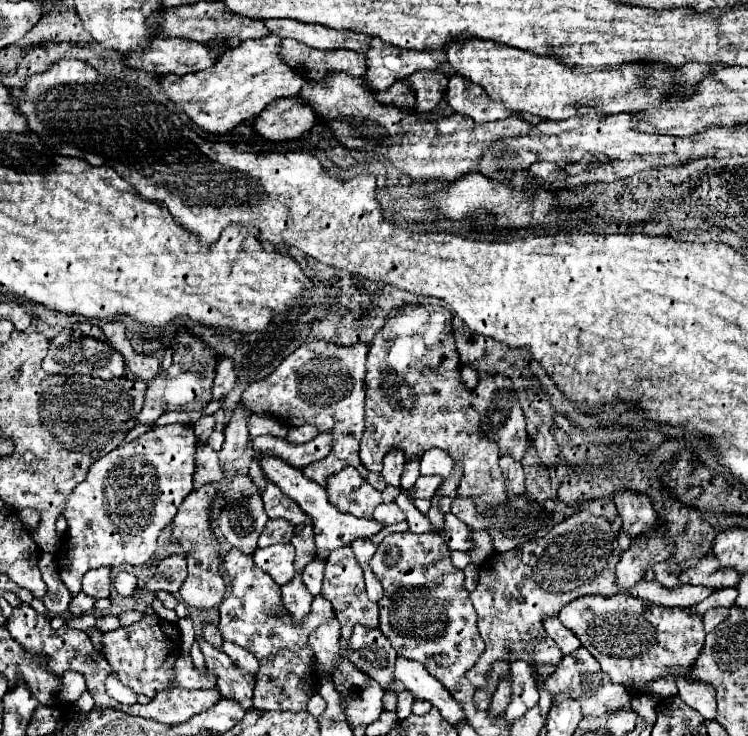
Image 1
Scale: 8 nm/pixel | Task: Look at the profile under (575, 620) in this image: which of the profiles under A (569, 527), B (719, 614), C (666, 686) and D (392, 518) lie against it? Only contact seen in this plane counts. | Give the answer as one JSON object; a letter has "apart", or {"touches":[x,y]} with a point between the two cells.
{"A":{"touches":[587,595]},"B":{"touches":[702,626]},"C":{"touches":[664,677]},"D":"apart"}

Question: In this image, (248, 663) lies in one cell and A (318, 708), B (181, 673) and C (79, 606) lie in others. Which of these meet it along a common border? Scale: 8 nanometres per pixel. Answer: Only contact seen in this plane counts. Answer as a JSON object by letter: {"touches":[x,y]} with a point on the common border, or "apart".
{"A":"apart","B":"apart","C":"apart"}

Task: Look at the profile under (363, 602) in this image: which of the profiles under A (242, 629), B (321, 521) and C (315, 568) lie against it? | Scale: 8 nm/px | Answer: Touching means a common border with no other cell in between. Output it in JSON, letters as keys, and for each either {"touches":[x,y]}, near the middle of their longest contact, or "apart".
{"A":{"touches":[330,603]},"B":{"touches":[337,548]},"C":{"touches":[322,576]}}

